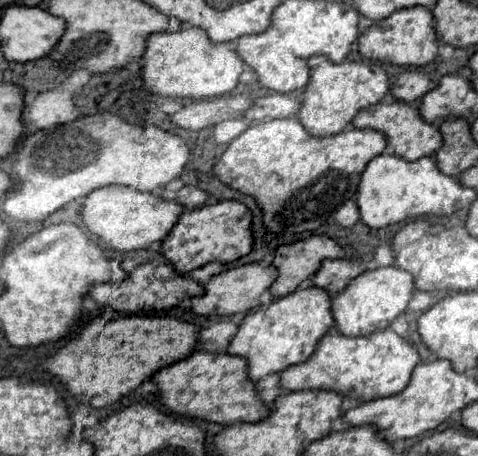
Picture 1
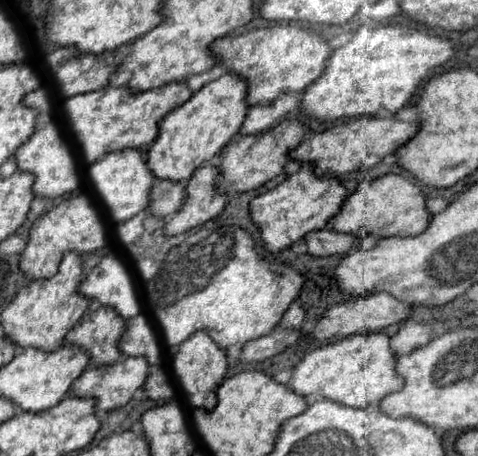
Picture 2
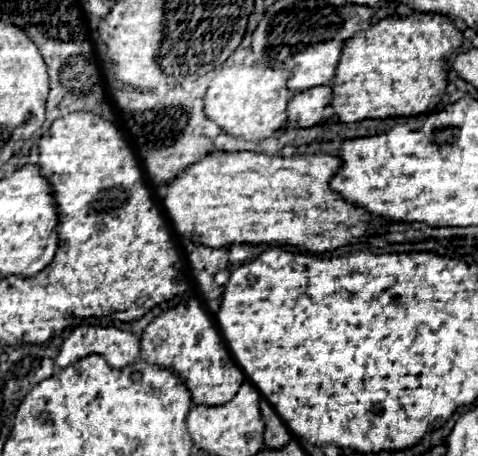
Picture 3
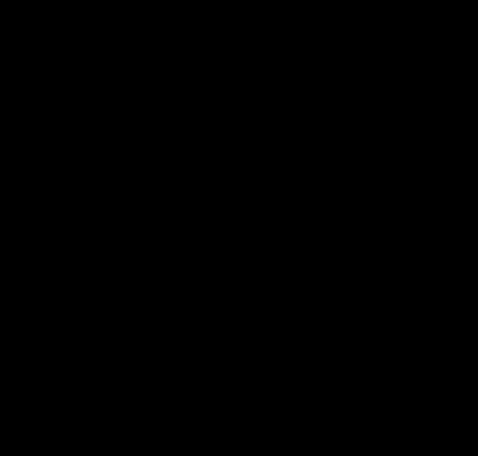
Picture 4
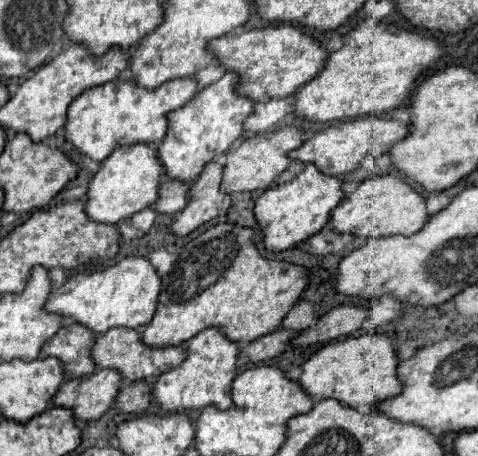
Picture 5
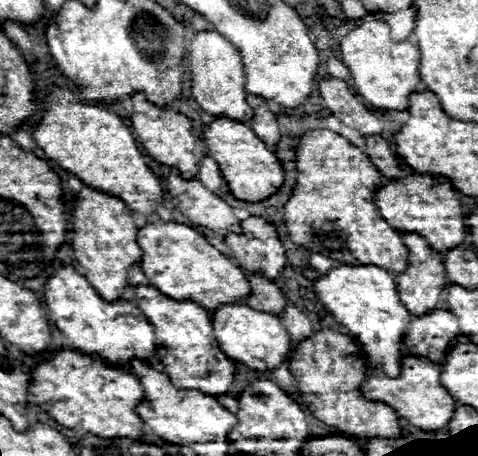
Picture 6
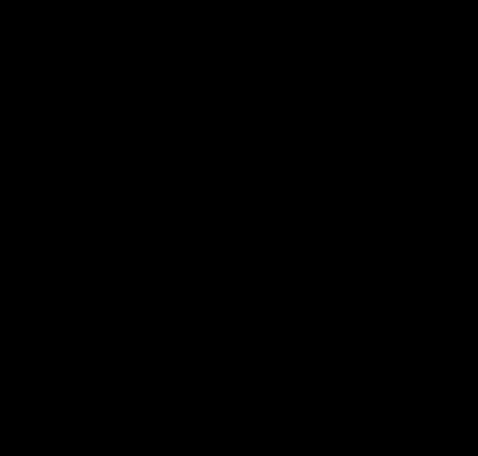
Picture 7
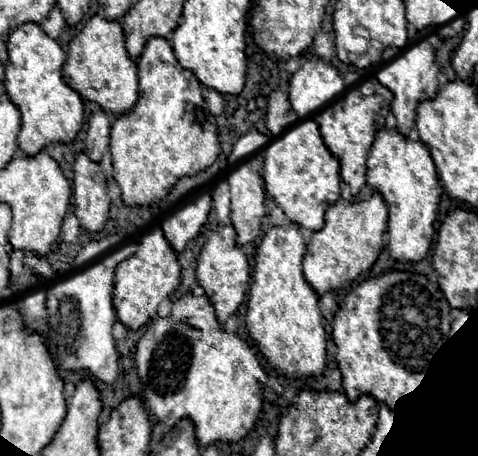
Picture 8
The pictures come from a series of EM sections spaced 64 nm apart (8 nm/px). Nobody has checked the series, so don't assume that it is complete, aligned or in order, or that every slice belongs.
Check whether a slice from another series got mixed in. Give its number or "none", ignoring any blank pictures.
3

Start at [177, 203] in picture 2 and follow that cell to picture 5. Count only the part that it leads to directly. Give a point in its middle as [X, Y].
[173, 194]

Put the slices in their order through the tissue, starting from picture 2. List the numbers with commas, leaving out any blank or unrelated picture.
2, 5, 1, 6, 8

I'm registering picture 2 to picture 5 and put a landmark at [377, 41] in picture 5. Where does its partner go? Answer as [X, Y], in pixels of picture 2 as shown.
[371, 44]

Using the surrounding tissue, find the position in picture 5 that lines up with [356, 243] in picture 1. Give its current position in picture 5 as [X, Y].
[143, 239]

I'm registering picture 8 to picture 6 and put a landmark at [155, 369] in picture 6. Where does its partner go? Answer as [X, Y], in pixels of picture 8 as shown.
[396, 126]

